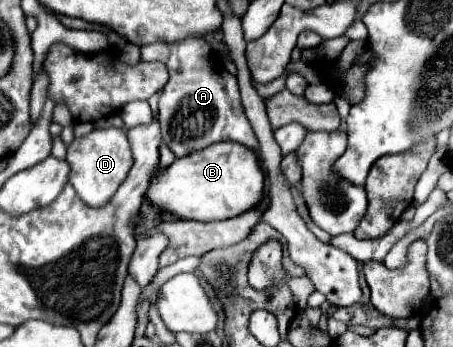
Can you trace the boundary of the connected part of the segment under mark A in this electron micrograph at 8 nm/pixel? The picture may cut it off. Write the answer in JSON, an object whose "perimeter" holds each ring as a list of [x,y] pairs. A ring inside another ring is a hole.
{"perimeter":[[[192,35],[192,39],[184,39],[184,43],[150,43],[148,47],[140,47],[140,53],[142,53],[142,61],[162,61],[168,67],[170,79],[160,95],[158,123],[162,129],[164,143],[172,149],[172,153],[176,157],[190,155],[192,151],[200,151],[202,147],[208,147],[218,141],[236,141],[250,149],[258,147],[258,139],[244,115],[242,103],[240,103],[240,91],[238,91],[236,77],[218,63],[216,55],[212,53],[212,49],[204,37],[196,39],[196,35]]]}

